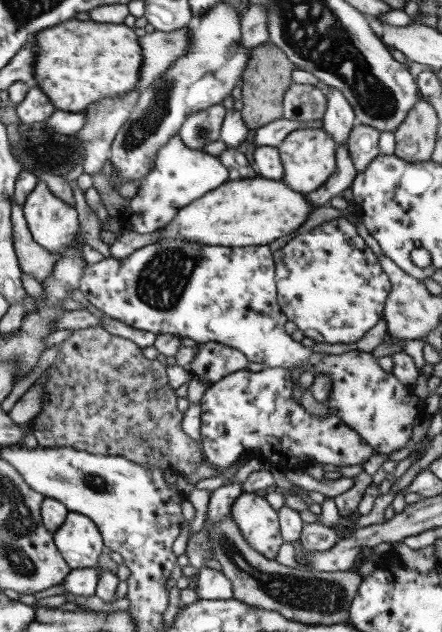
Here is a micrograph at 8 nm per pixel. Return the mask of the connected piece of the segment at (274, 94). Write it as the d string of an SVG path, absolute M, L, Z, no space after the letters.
M270 41L249 51L249 60L243 71L243 82L240 84L240 100L243 105L240 118L248 130L253 131L282 117L282 99L287 88L292 84L291 74L294 69L294 65L285 54Z

